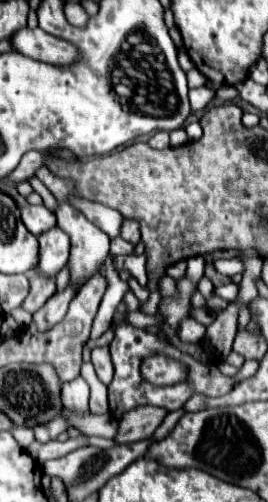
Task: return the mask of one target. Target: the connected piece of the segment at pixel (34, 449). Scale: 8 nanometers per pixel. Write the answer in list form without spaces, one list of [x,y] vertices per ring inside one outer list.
[[[85,436],[69,439],[65,442],[58,440],[48,443],[33,442],[27,449],[28,454],[39,464],[49,460],[67,455],[68,453],[85,446],[95,446],[101,449],[108,449],[116,445],[112,439]]]

